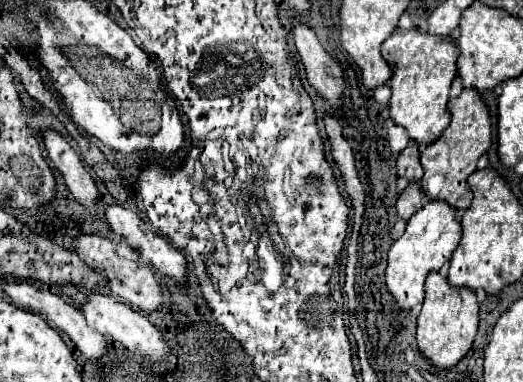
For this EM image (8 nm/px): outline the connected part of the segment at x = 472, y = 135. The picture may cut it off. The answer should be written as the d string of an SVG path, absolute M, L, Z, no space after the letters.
M463 88L463 92L457 98L449 100L449 110L451 124L435 142L425 146L425 150L421 152L421 164L425 170L421 178L421 188L431 200L445 200L453 208L461 210L471 204L473 192L469 190L467 178L477 168L477 160L491 148L493 128L489 106L483 102L477 88Z

